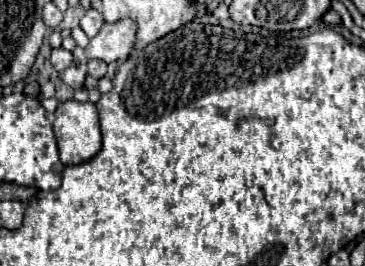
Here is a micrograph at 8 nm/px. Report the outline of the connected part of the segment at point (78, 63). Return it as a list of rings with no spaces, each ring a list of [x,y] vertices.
[[[76,47],[74,49],[74,61],[68,69],[64,69],[60,73],[60,79],[66,85],[78,89],[78,87],[84,87],[84,77],[86,77],[86,57],[84,57],[84,51],[80,47]]]

